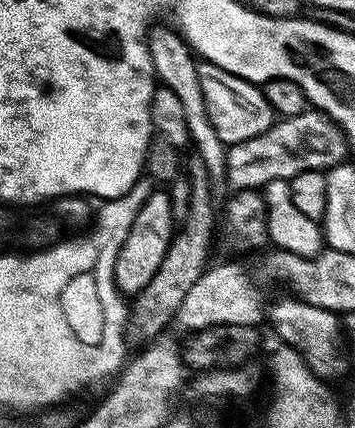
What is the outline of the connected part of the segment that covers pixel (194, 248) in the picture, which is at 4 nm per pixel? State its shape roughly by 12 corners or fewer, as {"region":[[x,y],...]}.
{"region":[[198,156],[188,214],[150,283],[131,298],[124,339],[144,347],[175,322],[210,265],[218,209]]}

